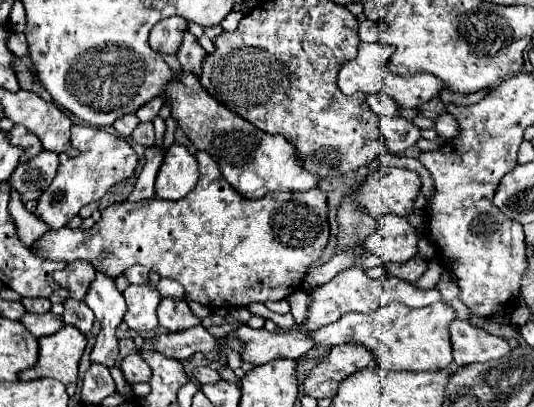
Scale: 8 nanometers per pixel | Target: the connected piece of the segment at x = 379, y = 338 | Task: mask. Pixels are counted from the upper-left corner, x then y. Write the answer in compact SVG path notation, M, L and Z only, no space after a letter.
M392 302L380 306L368 314L344 314L340 320L322 326L310 334L314 344L360 344L370 350L376 358L376 364L384 370L394 372L428 372L428 370L446 370L450 368L452 360L452 342L448 324L456 318L452 306L444 302L436 302L424 308L410 308L400 302Z

